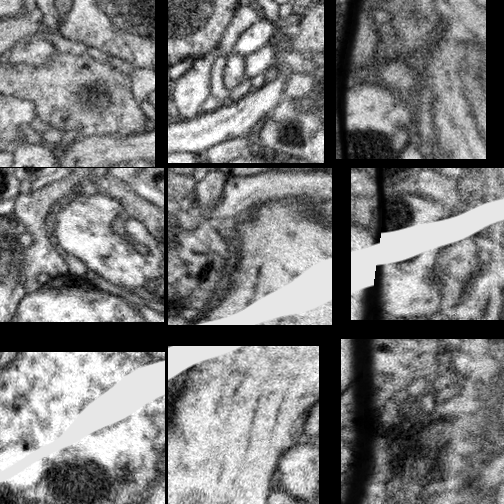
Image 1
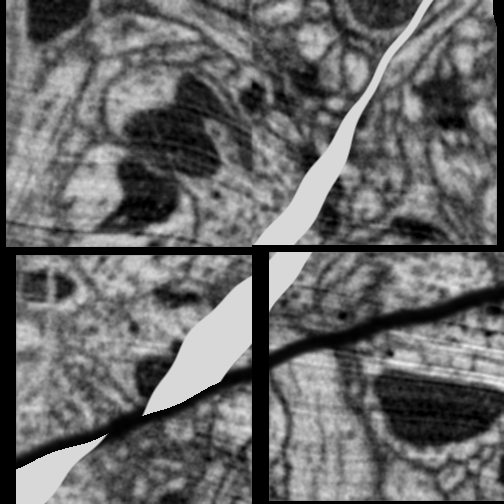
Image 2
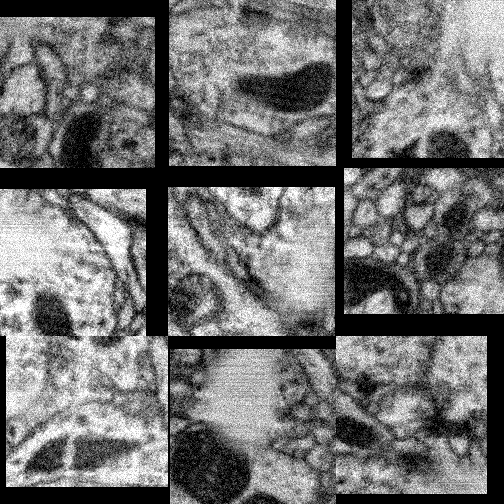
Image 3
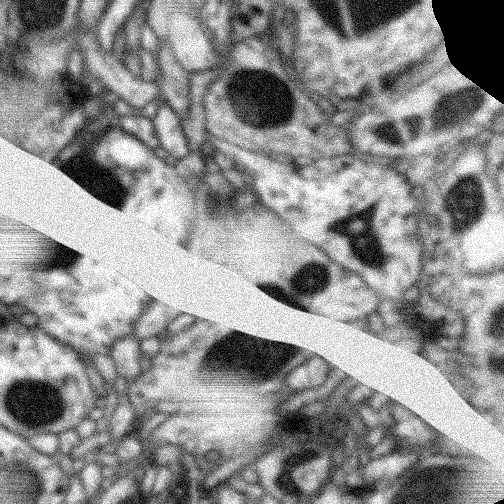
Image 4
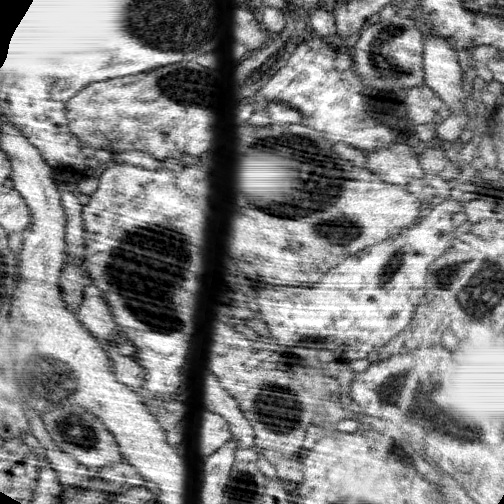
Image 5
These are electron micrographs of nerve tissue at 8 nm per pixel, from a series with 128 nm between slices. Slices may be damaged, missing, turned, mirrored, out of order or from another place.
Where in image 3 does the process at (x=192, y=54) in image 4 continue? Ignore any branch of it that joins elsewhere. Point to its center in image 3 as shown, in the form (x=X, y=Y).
(x=23, y=93)

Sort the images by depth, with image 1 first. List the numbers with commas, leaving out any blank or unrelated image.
1, 2, 4, 5, 3

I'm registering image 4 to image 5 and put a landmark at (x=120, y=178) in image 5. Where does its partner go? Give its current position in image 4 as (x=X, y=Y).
(x=3, y=288)

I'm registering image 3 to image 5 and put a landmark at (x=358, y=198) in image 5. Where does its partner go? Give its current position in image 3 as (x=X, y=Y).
(x=267, y=470)

